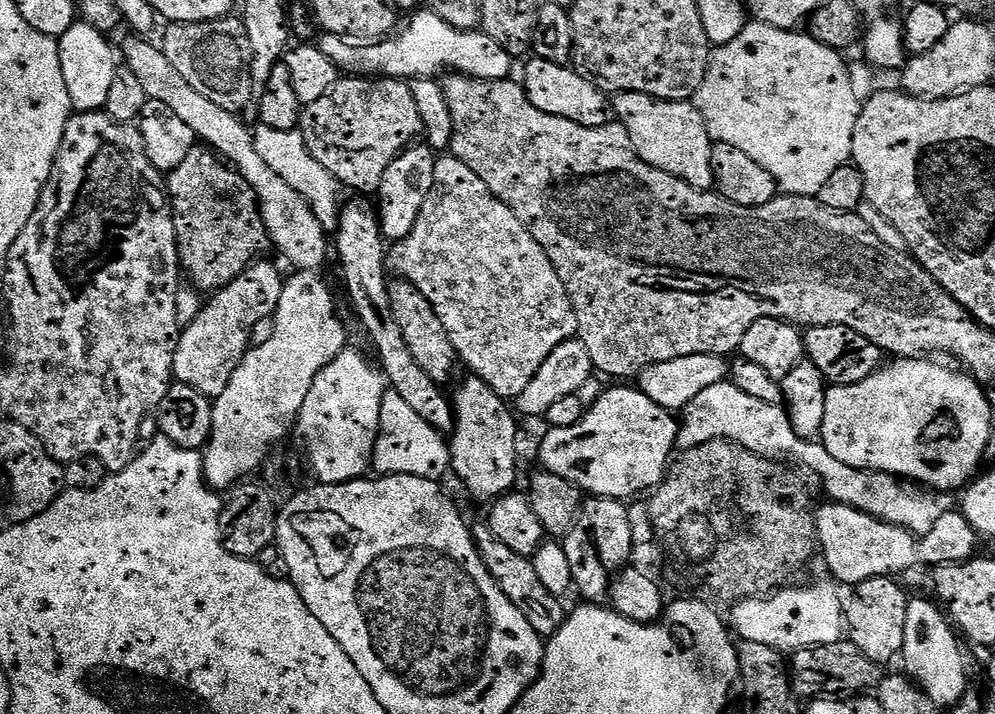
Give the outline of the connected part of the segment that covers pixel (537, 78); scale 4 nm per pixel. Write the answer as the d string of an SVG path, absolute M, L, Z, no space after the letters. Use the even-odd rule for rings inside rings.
M529 59L524 68L522 83L524 92L546 114L554 114L558 118L566 118L570 122L578 122L578 126L606 126L613 123L612 96L603 92L598 86L591 84L579 70L572 66Z

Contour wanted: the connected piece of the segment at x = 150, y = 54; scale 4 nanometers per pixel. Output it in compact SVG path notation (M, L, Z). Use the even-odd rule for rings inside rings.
M129 35L129 40L122 50L123 63L142 82L148 99L166 102L190 130L194 130L197 141L203 142L213 152L219 154L229 165L235 167L240 176L254 190L256 200L260 204L260 217L268 231L268 239L273 249L277 248L296 270L320 270L330 256L330 236L322 222L315 216L315 212L308 200L298 194L297 190L280 178L262 160L255 148L253 129L240 121L241 117L230 110L222 110L222 106L214 106L210 98L198 94L174 66L170 66L170 58L166 58L163 47L151 44L151 39L141 38L139 35Z

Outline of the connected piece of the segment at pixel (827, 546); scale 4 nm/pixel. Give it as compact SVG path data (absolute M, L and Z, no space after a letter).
M826 502L815 513L817 545L839 585L856 587L872 577L899 576L916 566L937 568L944 564L959 564L977 553L979 535L958 510L949 510L925 536L917 537L905 528L884 523L857 508Z

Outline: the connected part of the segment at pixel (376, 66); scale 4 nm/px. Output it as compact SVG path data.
M422 8L405 27L403 25L394 35L374 44L354 43L347 37L332 33L323 33L321 37L318 46L322 52L334 61L341 73L354 78L413 80L417 77L432 78L449 70L459 75L478 77L479 80L505 80L512 74L512 65L514 65L513 57L496 40L492 40L480 30L465 30L450 26L429 8Z

